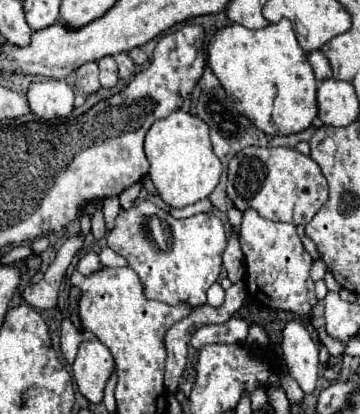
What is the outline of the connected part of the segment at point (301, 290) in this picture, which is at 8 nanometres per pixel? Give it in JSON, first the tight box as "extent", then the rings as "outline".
{"extent":[241,209,317,315],"outline":[[[253,209],[245,211],[241,223],[241,251],[247,265],[245,287],[250,295],[255,295],[271,309],[293,311],[297,315],[307,315],[311,311],[311,307],[317,303],[313,281],[309,279],[313,259],[305,251],[293,223],[269,221],[257,215]]]}

